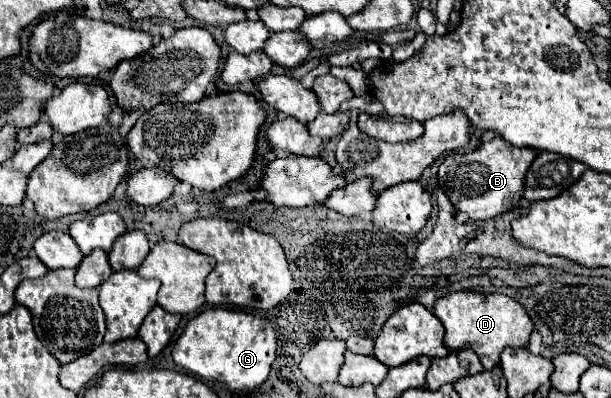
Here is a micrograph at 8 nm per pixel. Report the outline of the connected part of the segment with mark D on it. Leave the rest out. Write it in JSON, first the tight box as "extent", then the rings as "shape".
{"extent":[434,292,534,370],"shape":[[[450,292],[448,296],[436,300],[434,314],[446,328],[446,348],[452,352],[472,348],[478,354],[482,366],[488,370],[500,364],[500,354],[506,346],[526,348],[530,334],[534,332],[534,322],[526,314],[526,310],[514,298],[508,298],[504,294]]]}

